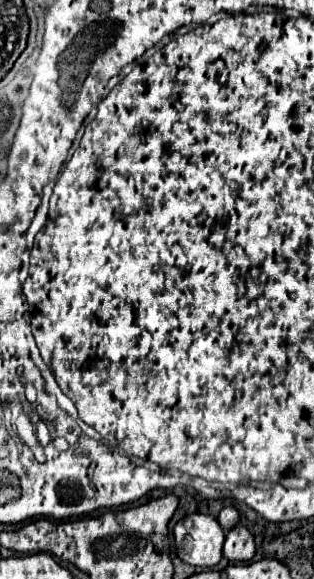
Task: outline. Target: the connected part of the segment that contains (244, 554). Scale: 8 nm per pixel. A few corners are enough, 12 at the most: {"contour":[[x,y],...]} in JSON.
{"contour":[[237,524],[225,538],[223,556],[247,562],[255,556],[253,534]]}

